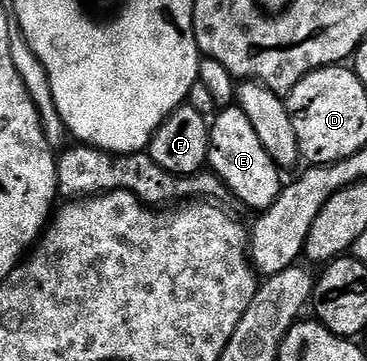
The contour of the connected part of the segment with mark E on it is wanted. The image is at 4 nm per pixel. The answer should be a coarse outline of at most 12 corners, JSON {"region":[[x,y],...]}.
{"region":[[239,105],[211,120],[208,167],[233,200],[263,213],[281,168]]}

